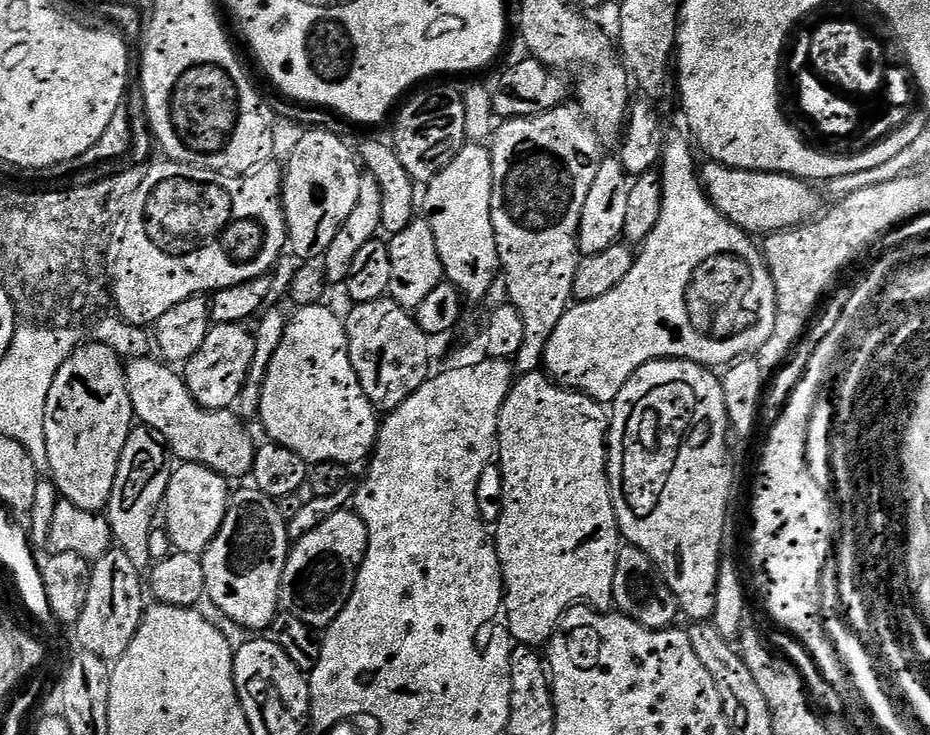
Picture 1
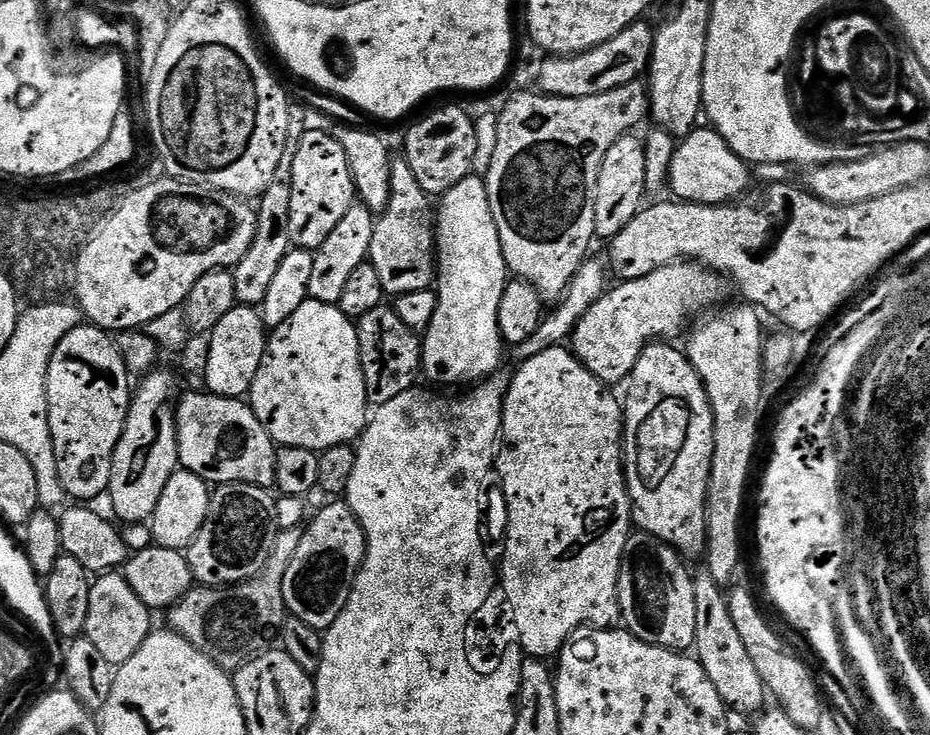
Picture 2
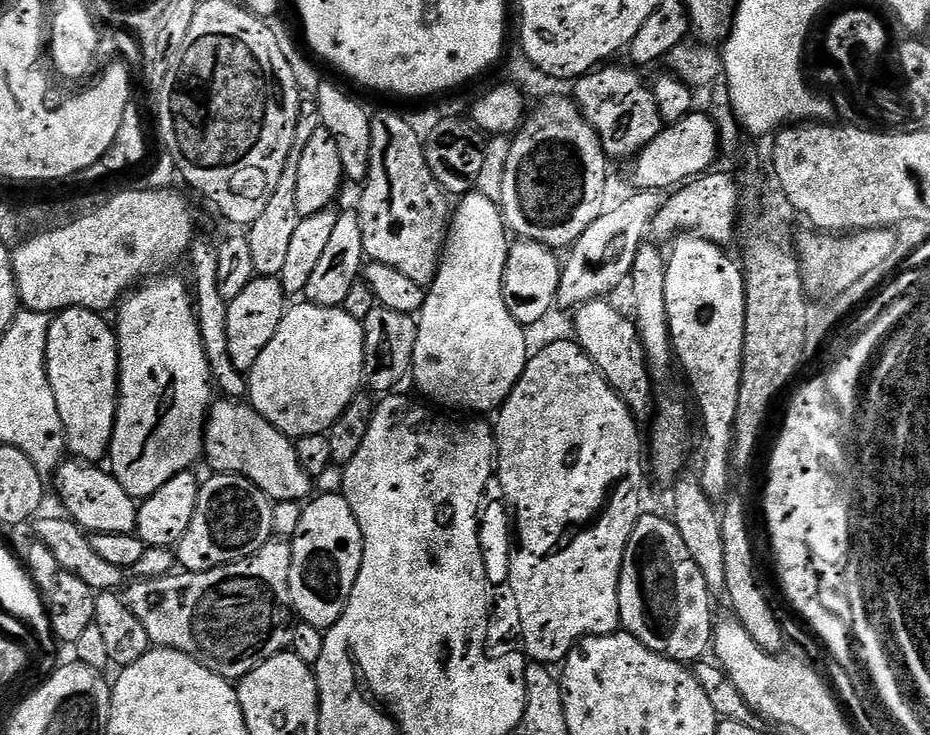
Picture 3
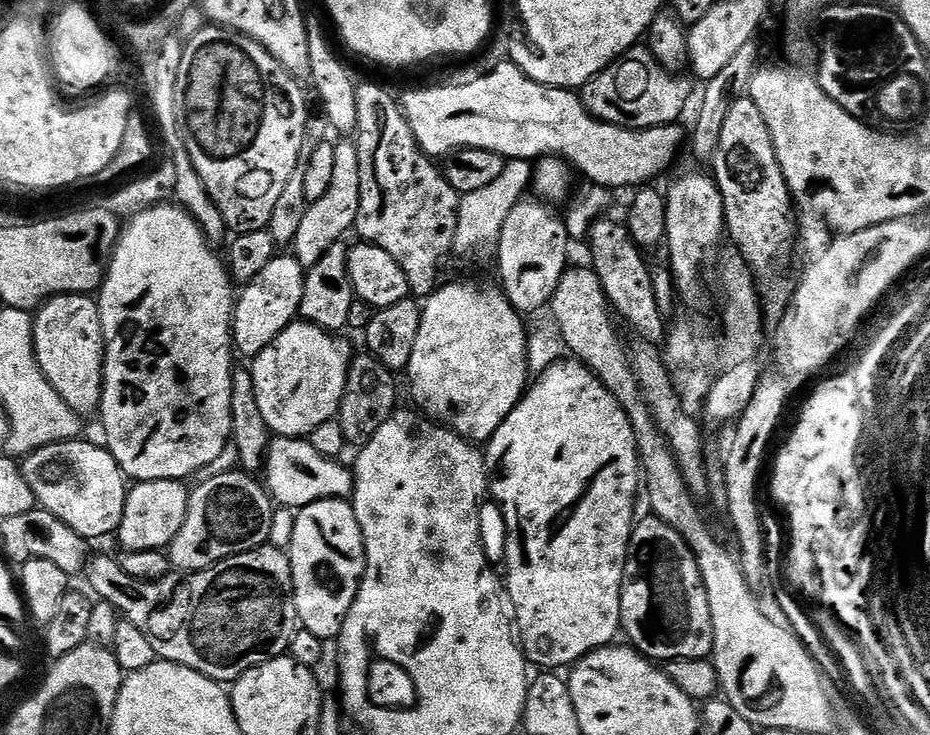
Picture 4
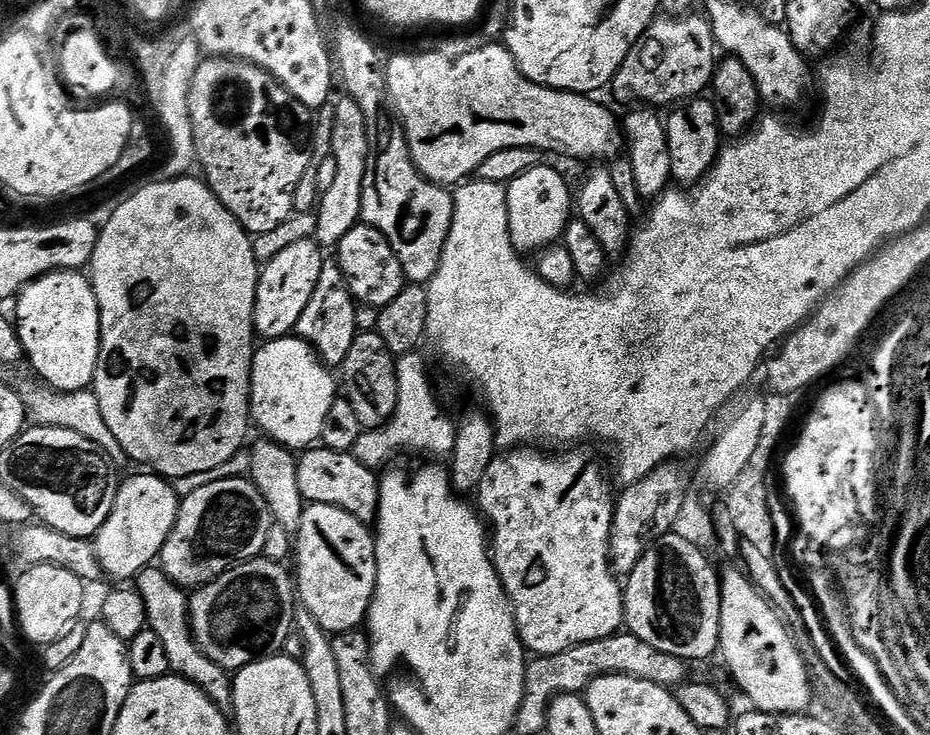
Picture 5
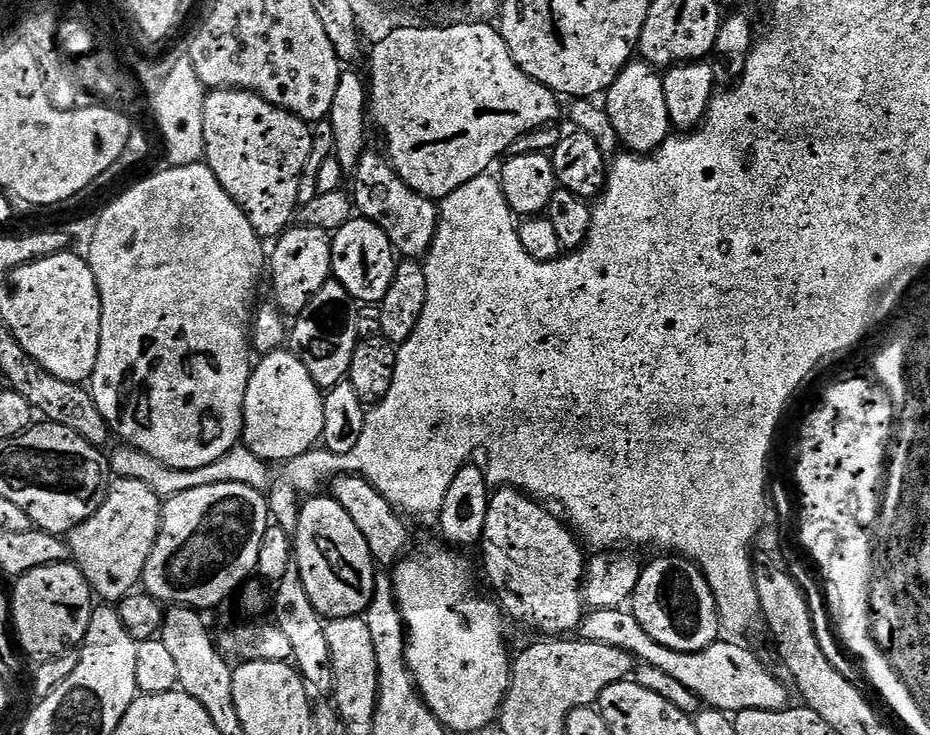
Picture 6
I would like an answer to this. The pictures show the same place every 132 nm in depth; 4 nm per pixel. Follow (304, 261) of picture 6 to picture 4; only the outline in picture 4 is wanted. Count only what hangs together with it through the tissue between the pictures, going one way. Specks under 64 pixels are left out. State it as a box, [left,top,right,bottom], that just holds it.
[232,254,306,358]

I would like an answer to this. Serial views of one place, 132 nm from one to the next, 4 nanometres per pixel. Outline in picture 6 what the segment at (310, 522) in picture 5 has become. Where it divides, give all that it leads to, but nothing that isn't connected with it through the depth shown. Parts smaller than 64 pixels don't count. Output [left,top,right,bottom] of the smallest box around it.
[294,495,378,621]

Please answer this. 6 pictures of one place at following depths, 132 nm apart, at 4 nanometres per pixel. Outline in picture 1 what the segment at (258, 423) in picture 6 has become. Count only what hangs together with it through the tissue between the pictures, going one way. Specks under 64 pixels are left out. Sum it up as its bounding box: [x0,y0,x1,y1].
[258,303,378,466]

